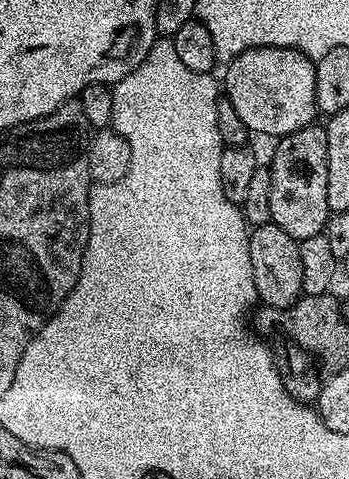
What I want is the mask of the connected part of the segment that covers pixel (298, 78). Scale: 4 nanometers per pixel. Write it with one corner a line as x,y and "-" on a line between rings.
252,48
228,61
223,80
223,92
227,95
227,103
235,108
235,114
247,126
250,133
261,136
280,138
295,130
305,128
318,119
317,99
315,98
315,74
317,69
314,61
296,52
293,48

